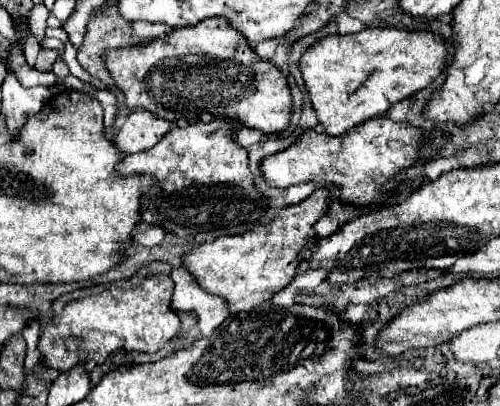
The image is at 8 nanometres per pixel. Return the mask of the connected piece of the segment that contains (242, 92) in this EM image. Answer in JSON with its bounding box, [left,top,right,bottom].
[104,18,292,134]

